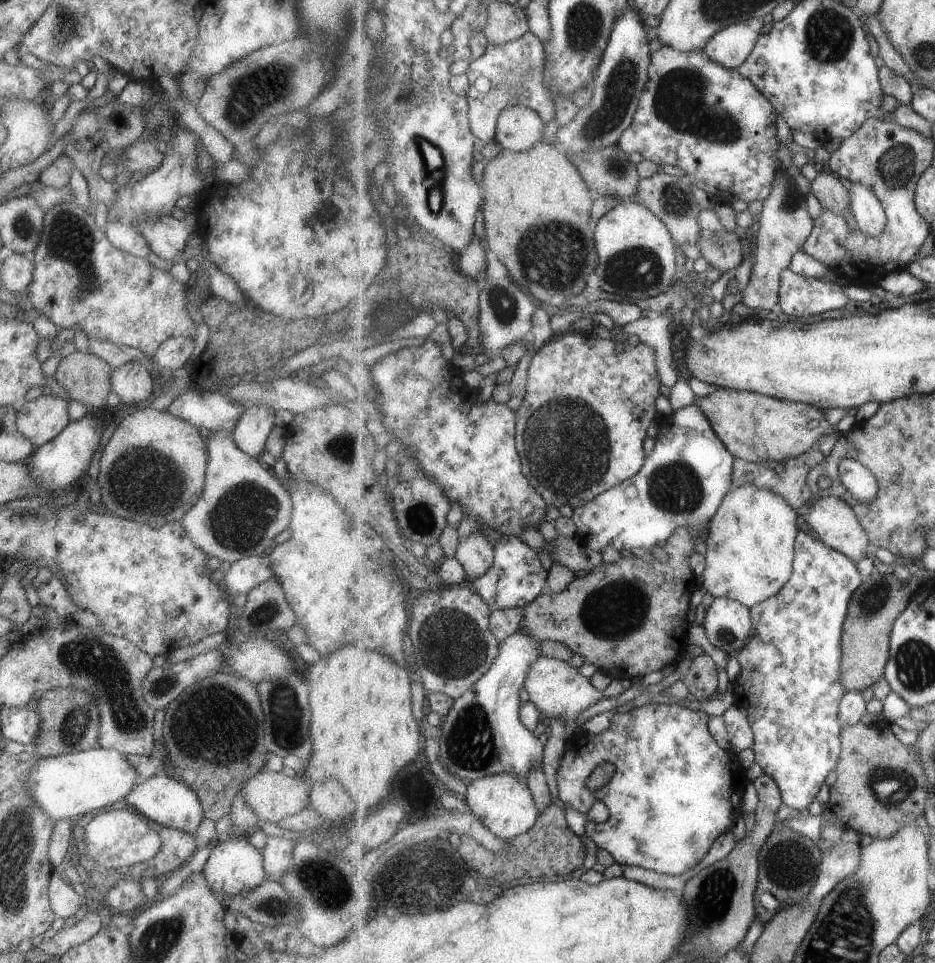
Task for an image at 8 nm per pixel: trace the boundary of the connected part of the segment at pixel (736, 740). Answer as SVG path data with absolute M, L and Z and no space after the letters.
M733 704L725 713L724 718L728 722L728 728L733 744L732 751L739 757L747 748L753 748L755 744L755 732L748 718L746 708Z

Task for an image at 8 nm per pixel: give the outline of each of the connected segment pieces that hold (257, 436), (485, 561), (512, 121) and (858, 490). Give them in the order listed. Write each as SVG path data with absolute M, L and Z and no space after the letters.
M248 408L238 418L232 436L240 450L260 459L268 434L281 421L282 415L268 408Z
M480 531L460 543L457 557L468 571L469 582L476 582L478 578L490 572L490 568L496 562L496 555L494 543L490 542L488 536Z
M512 106L506 108L502 112L499 120L499 132L497 140L506 149L513 150L514 152L524 152L534 148L538 143L542 143L544 136L546 136L546 128L550 124L546 124L544 117L536 110L528 108L528 106Z
M844 458L840 464L840 478L844 486L863 503L874 500L878 492L876 474L854 458Z

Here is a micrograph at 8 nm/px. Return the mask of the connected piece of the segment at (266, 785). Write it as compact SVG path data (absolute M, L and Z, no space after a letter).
M264 768L252 778L248 778L248 782L244 782L241 794L246 806L256 814L260 824L264 822L278 824L282 819L308 808L310 787L311 783L302 774L291 777L282 771L275 772Z

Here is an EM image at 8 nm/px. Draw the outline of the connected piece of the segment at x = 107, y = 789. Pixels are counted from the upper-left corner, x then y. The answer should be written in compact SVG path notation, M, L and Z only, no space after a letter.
M98 746L38 760L38 764L26 776L28 792L36 800L36 804L55 822L62 819L74 822L81 820L82 816L92 810L123 805L130 790L142 780L142 776L128 762L128 758L116 749Z

